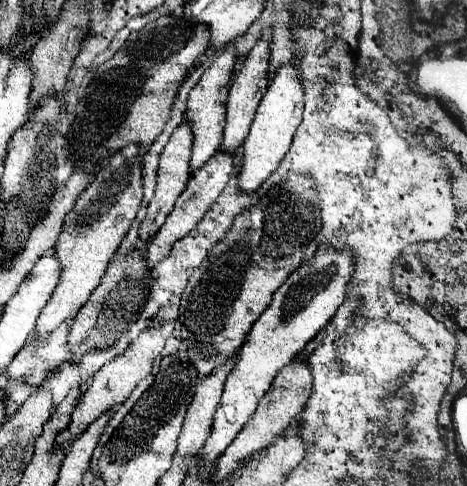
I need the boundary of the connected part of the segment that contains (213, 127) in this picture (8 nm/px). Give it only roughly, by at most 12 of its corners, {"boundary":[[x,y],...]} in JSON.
{"boundary":[[223,49],[187,95],[191,173],[219,149],[233,75]]}

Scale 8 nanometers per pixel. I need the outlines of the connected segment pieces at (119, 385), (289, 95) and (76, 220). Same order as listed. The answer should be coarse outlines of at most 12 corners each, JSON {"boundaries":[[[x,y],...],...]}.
{"boundaries":[[[173,323],[141,331],[95,373],[55,447],[71,443],[151,373]],[[295,55],[271,79],[243,143],[239,191],[289,151],[303,113]],[[143,149],[115,153],[67,213],[45,341],[99,285],[143,197]]]}

